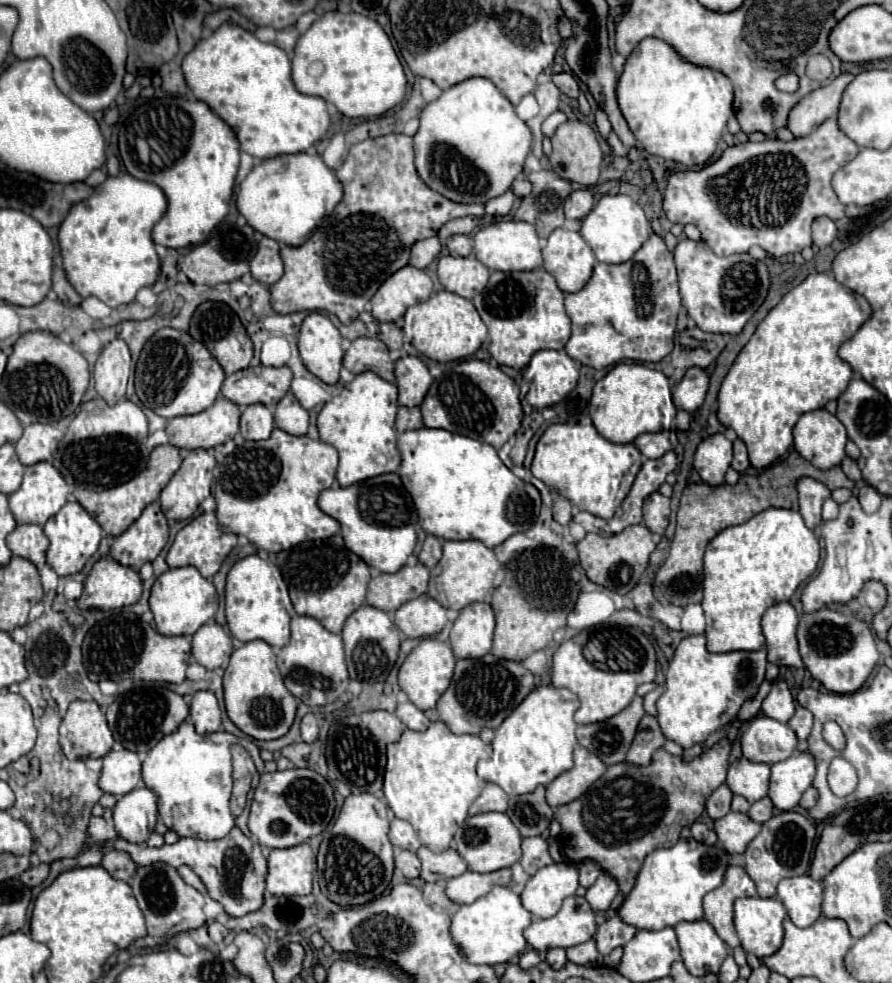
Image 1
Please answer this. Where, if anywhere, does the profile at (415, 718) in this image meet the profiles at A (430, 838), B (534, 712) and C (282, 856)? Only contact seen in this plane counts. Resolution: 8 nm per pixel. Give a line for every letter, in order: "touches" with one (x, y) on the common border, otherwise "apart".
A: touches (419, 730)
B: apart
C: apart

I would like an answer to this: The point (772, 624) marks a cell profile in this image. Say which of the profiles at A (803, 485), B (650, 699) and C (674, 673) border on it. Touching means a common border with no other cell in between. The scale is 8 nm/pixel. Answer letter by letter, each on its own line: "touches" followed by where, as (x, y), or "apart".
A: apart
B: apart
C: touches (766, 654)

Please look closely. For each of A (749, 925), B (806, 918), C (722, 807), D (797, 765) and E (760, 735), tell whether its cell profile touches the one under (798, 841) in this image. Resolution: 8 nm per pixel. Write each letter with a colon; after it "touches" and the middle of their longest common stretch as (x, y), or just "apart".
A: touches (765, 897)
B: touches (788, 877)
C: apart
D: touches (786, 810)
E: apart

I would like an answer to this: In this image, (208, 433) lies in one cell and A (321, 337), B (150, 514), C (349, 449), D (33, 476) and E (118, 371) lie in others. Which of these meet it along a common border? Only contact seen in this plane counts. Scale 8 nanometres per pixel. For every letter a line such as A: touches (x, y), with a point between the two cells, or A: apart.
A: apart
B: apart
C: apart
D: apart
E: apart

